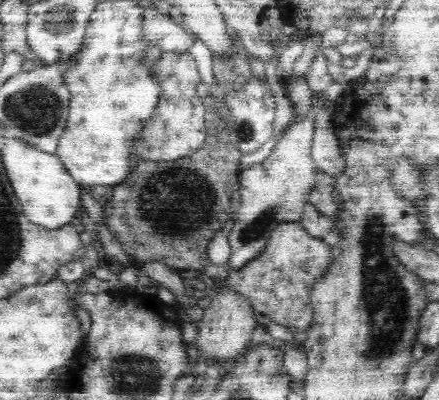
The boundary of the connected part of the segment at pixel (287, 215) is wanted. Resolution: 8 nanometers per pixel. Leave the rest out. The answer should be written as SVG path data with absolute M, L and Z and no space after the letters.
M311 105L305 119L294 120L282 132L271 155L259 165L242 171L239 177L240 209L235 214L228 240L231 257L230 270L241 269L254 260L267 245L271 234L281 223L299 222L309 202L309 193L315 187L317 166L312 161L311 148L314 136L314 108Z

